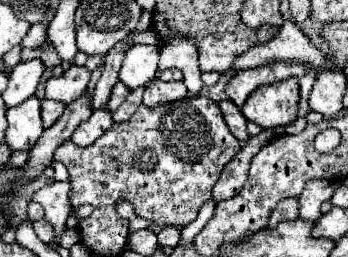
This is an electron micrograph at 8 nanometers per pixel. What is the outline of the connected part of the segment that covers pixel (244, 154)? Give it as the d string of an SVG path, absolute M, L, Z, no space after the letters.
M264 129L258 135L250 137L246 141L246 145L240 149L240 153L237 153L228 165L224 165L224 169L220 173L220 179L216 181L216 185L212 189L212 199L214 201L224 201L224 199L230 199L230 197L240 193L242 185L248 178L254 153L258 153L258 149L262 149L262 145L266 144L266 135L270 137L270 131Z

